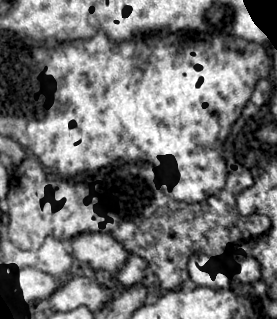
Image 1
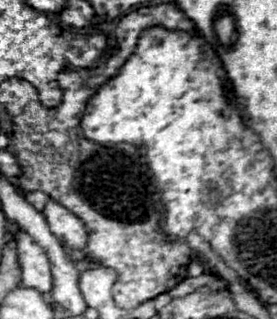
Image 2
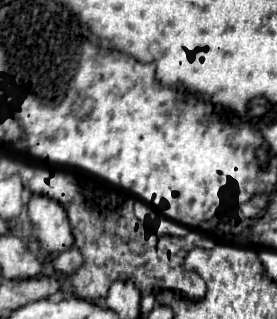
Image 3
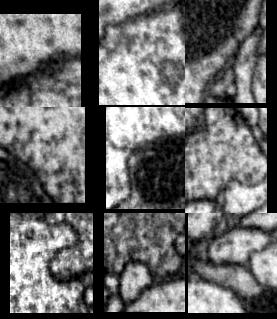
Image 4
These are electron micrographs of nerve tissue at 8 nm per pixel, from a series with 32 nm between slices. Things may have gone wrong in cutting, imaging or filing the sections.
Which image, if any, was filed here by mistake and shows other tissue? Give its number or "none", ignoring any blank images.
none

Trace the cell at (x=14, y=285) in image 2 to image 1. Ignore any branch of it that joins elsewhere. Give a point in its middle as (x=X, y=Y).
(x=111, y=318)

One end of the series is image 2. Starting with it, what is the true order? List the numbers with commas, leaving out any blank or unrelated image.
2, 4, 3, 1

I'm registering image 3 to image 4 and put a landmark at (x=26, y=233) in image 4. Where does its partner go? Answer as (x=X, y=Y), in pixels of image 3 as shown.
(x=232, y=259)

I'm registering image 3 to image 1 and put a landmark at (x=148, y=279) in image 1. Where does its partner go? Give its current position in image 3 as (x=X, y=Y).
(x=70, y=277)

